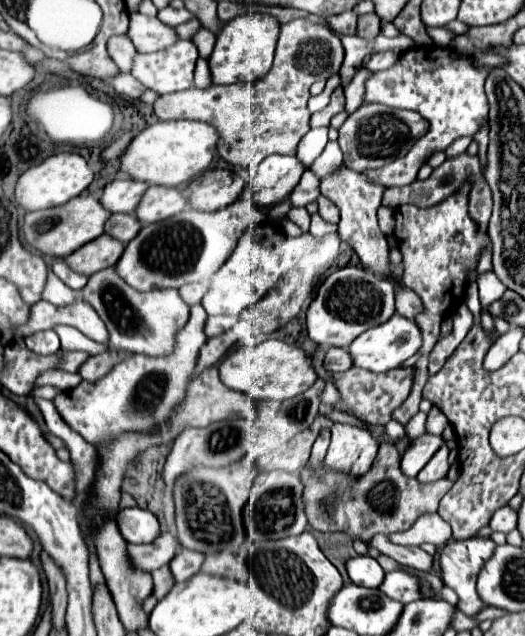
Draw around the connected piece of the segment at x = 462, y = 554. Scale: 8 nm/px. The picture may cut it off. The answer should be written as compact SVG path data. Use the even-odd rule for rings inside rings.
M470 538L470 540L462 540L462 542L448 542L440 554L440 568L442 568L442 582L446 586L450 586L456 594L458 594L458 608L466 614L466 616L476 616L478 612L482 612L484 608L488 608L480 596L476 594L476 576L480 572L480 568L484 566L484 562L494 554L494 540L492 538Z

